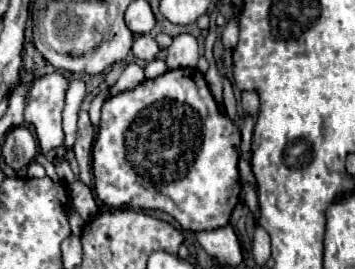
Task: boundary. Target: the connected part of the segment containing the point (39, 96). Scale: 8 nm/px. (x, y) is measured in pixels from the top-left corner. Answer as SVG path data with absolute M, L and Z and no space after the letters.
M47 74L35 80L31 98L25 106L25 122L35 126L41 146L61 146L63 128L61 114L65 108L65 94L69 80L65 74Z

